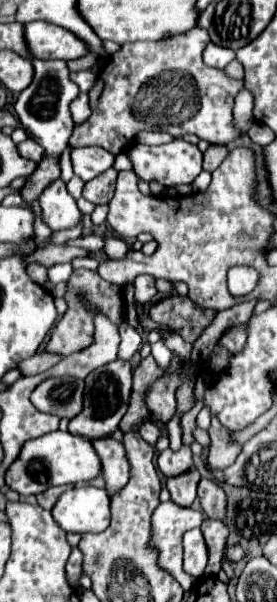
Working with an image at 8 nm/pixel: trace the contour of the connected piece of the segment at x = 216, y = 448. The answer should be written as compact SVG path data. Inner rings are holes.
M211 418L209 436L211 436L211 448L209 448L209 456L207 456L209 468L223 470L223 468L231 466L235 462L237 454L241 452L241 446L233 444L229 440L229 430L223 430L223 426L219 426L219 422L215 422L215 418Z

